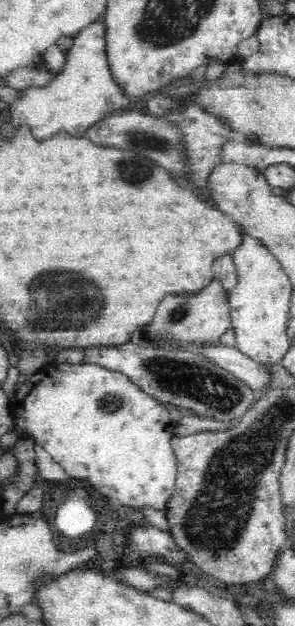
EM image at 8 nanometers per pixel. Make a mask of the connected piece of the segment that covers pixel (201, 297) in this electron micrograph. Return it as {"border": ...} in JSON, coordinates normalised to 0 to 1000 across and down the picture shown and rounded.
{"border":[[[725,442],[688,465],[654,471],[586,468],[546,479],[525,508],[488,521],[495,535],[508,542],[556,542],[597,551],[641,551],[641,548],[736,548],[742,538],[786,522],[783,494],[773,482],[773,466],[749,450]]]}

